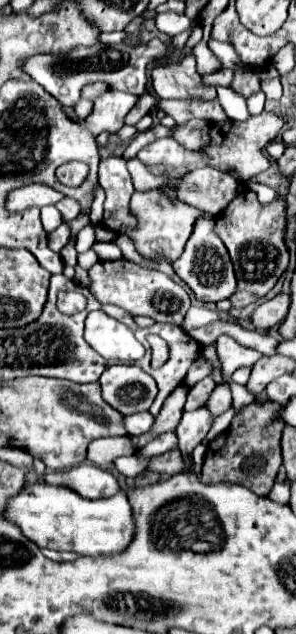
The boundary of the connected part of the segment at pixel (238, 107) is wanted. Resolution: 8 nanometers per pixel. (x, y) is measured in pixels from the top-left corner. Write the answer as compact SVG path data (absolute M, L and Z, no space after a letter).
M216 87L218 101L229 119L234 121L246 121L250 113L247 108L246 100L240 95L225 87Z

